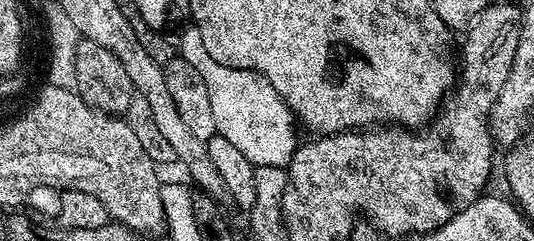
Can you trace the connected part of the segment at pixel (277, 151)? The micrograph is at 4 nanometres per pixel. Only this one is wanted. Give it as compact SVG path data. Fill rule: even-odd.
M188 24L188 27L181 32L180 42L178 38L178 54L179 57L188 61L190 68L194 68L198 72L198 76L202 76L202 80L206 80L210 108L214 111L216 133L222 135L226 140L230 140L230 144L237 146L241 150L242 156L246 156L246 160L250 160L254 167L287 167L298 145L297 123L294 121L291 108L284 103L282 96L278 96L278 92L274 92L270 80L266 80L255 70L239 70L230 68L226 64L218 64L218 60L214 60L214 56L210 56L210 52L206 52L206 44L202 44L202 36L195 24Z

